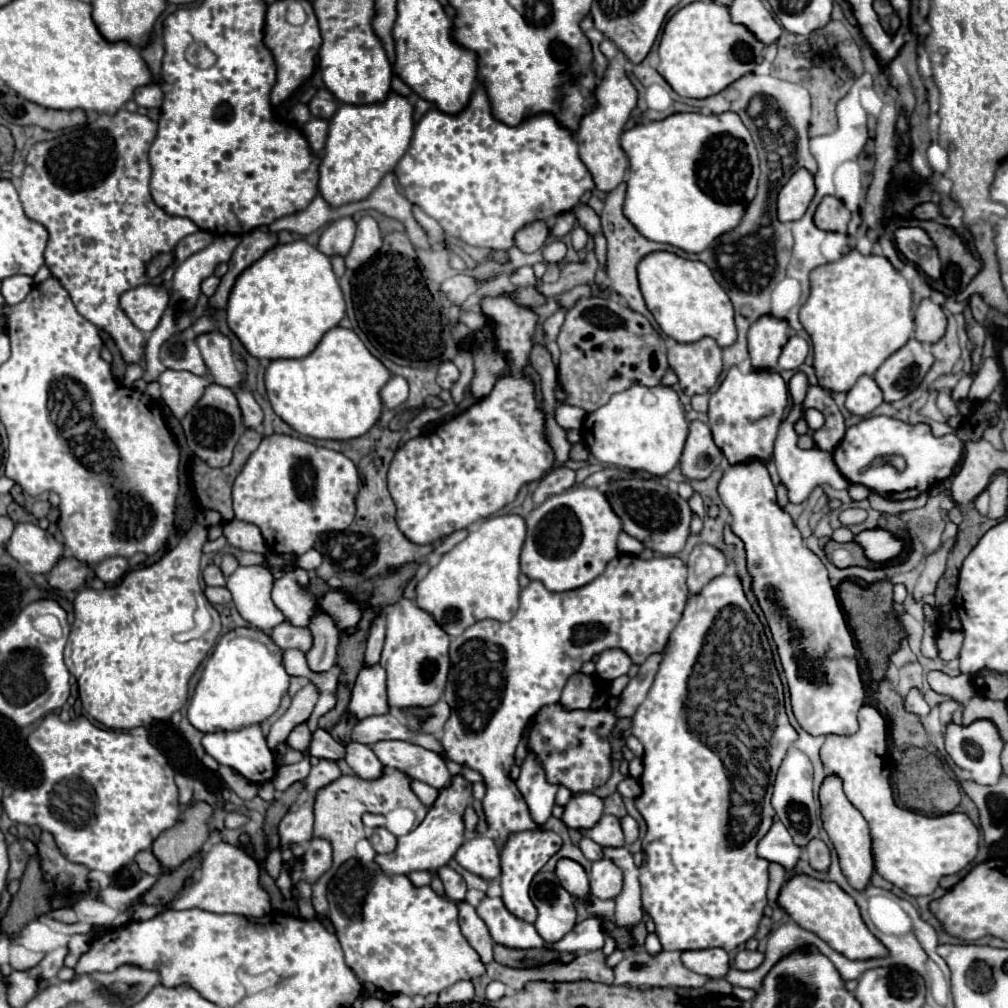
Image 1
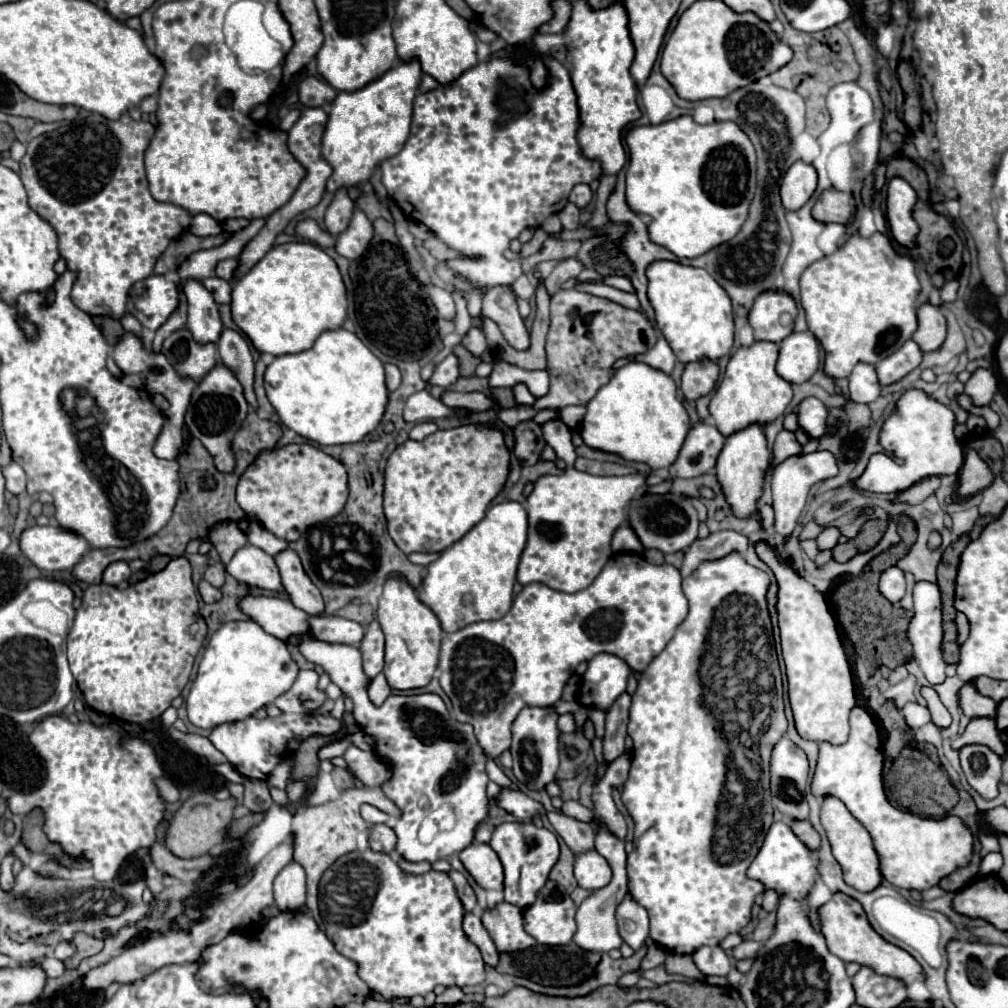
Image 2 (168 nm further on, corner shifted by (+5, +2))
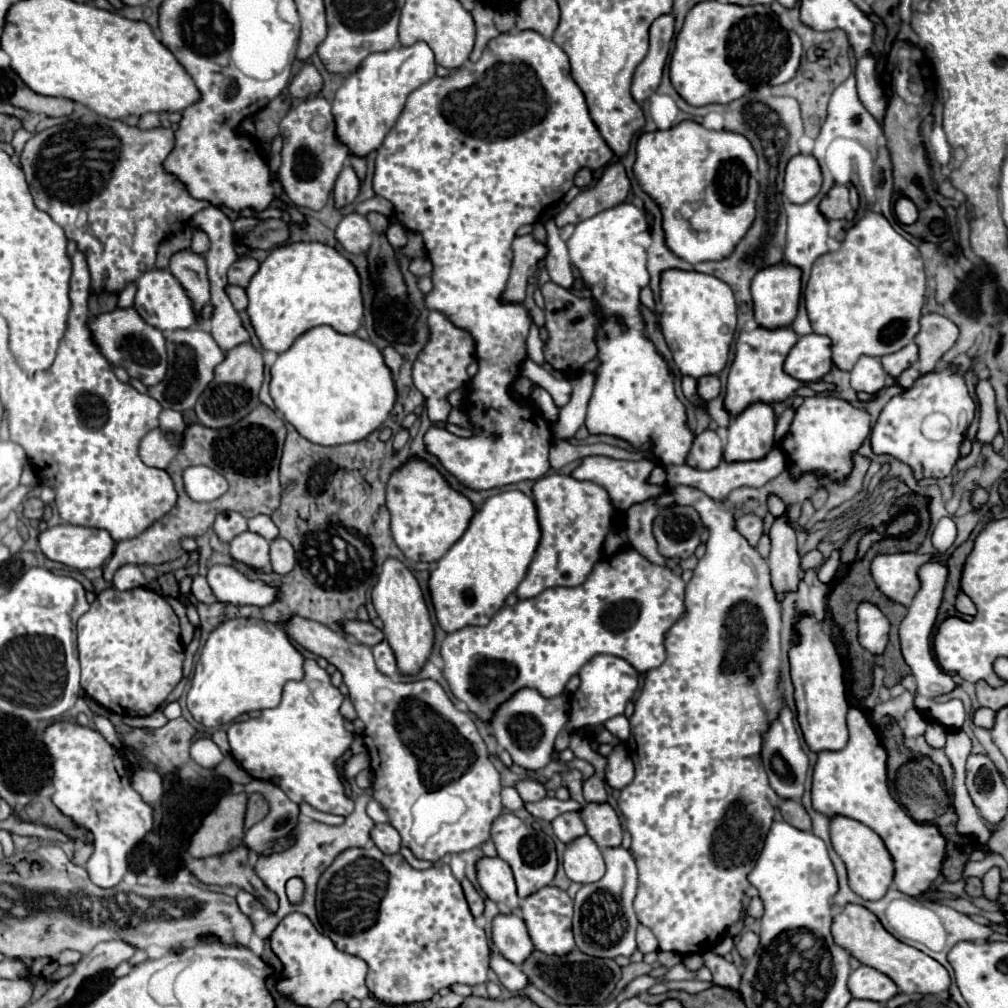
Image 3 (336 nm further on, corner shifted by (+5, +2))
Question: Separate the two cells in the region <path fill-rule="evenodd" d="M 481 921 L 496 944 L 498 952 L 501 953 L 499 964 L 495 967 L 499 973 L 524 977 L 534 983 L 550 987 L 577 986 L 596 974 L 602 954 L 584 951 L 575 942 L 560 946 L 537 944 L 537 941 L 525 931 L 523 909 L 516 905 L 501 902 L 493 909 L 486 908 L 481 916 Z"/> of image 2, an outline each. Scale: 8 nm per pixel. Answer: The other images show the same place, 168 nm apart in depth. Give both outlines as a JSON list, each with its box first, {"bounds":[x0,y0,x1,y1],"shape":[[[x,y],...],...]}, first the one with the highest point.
[{"bounds":[481,902,537,954],"shape":[[[501,902],[493,909],[486,908],[481,921],[501,954],[520,952],[537,944],[525,931],[523,909],[516,905]]]},{"bounds":[495,942,602,986],"shape":[[[575,942],[560,946],[534,944],[533,947],[520,952],[500,954],[499,964],[495,968],[499,973],[524,977],[540,985],[577,986],[594,977],[601,958],[602,954],[584,951]]]}]

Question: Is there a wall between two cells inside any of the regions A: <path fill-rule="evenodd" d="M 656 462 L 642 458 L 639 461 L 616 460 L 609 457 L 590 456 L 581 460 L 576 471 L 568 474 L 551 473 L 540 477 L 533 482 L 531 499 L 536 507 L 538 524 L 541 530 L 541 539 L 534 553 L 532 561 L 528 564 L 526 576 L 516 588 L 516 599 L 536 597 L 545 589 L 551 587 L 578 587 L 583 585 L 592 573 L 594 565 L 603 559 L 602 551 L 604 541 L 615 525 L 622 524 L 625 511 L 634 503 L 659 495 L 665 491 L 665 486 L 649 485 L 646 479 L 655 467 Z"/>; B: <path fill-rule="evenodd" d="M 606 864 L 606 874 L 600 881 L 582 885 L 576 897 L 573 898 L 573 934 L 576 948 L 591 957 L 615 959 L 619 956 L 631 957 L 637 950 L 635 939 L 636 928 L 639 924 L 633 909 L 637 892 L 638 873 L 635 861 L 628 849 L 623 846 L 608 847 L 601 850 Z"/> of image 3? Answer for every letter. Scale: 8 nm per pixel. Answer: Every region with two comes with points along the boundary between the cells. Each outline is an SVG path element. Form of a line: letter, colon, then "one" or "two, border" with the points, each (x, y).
A: two, border (570, 472), (580, 480), (596, 482), (607, 492), (617, 510), (614, 525)
B: one

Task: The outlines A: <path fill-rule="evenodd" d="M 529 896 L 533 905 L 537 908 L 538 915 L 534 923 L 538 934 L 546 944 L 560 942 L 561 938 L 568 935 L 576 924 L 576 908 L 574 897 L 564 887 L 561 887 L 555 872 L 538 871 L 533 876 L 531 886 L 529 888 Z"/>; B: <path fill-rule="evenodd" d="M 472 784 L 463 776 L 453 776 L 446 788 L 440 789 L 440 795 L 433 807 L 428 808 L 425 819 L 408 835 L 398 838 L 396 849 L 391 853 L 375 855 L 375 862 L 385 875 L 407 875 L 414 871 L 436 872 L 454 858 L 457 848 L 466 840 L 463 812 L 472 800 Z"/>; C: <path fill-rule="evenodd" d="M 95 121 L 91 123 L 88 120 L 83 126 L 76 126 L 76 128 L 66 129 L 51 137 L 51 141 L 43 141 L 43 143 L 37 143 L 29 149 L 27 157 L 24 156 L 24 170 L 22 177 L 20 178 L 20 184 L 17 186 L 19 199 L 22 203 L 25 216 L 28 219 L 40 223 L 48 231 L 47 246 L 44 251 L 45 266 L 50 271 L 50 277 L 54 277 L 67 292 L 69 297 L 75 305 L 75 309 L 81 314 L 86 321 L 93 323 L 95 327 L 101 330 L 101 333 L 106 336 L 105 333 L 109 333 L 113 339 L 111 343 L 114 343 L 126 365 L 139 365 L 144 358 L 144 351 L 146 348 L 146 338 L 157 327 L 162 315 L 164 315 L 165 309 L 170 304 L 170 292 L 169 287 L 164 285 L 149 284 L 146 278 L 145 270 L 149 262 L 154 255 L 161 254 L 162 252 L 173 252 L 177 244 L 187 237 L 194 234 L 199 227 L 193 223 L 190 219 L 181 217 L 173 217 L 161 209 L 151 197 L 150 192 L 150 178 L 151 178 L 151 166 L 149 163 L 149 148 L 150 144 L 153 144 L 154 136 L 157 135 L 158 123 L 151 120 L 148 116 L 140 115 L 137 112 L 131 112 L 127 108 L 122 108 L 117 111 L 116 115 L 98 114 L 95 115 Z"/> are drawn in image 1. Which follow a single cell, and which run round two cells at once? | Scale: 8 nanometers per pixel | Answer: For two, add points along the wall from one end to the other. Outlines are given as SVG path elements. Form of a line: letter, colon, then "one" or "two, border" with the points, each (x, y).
A: one
B: one
C: two, border (147, 283), (128, 289), (119, 297), (120, 308), (146, 335)

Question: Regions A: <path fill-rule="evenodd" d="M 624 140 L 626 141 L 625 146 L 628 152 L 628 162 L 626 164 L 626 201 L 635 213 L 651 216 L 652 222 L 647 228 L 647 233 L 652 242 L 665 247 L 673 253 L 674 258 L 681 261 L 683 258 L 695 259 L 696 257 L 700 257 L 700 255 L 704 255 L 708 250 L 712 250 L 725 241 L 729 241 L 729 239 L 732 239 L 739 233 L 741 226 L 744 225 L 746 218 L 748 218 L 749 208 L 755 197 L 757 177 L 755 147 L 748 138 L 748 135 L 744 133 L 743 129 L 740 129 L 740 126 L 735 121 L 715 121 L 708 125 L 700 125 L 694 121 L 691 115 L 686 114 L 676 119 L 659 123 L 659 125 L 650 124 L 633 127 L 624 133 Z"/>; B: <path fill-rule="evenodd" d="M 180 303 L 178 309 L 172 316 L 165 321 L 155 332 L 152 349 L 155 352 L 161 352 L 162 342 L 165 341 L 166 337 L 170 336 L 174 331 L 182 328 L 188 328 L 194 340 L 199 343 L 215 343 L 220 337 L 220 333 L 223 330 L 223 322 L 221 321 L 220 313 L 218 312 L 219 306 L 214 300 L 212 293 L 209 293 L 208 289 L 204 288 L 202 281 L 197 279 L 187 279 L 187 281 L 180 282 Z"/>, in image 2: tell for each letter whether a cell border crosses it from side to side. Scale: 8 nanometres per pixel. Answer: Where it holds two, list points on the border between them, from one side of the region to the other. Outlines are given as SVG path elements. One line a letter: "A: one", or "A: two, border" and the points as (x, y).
A: one
B: two, border (180, 292), (186, 301), (185, 327)

